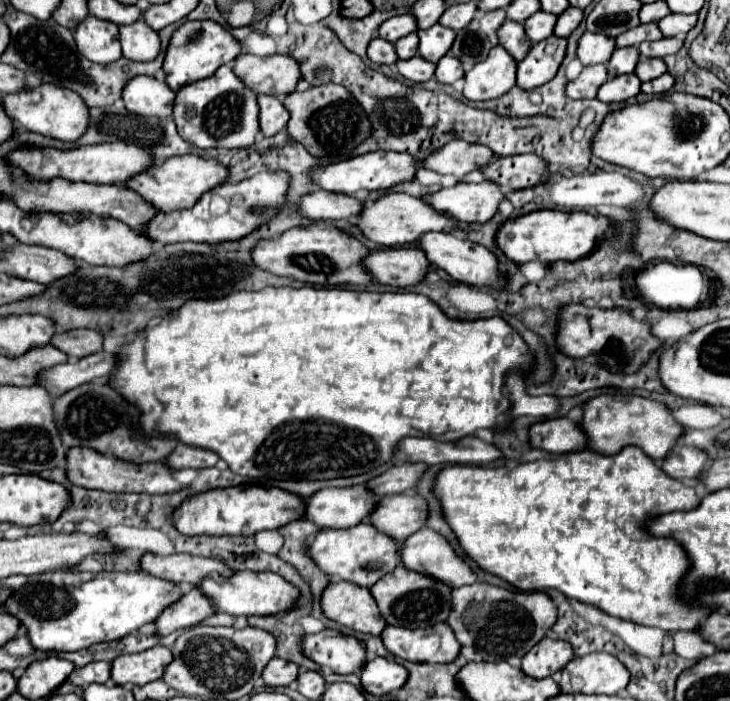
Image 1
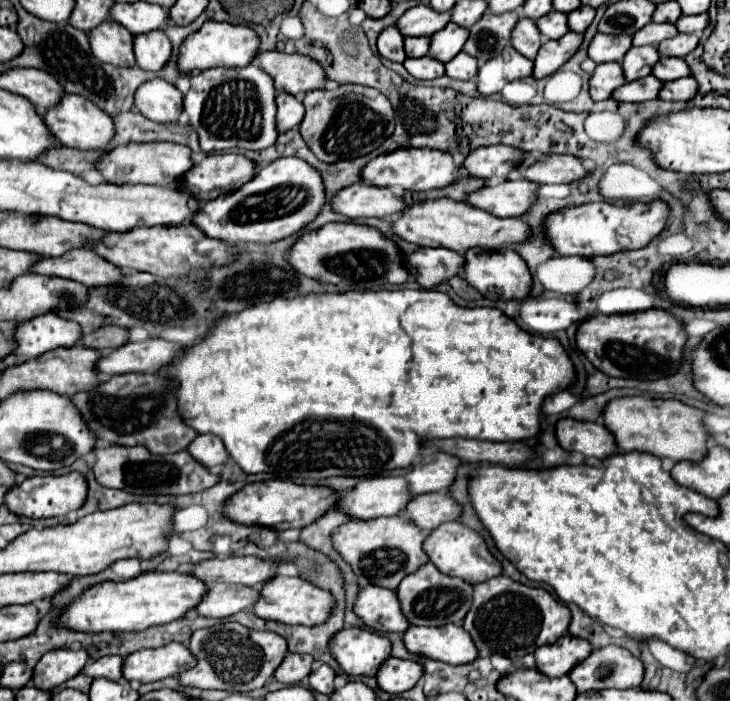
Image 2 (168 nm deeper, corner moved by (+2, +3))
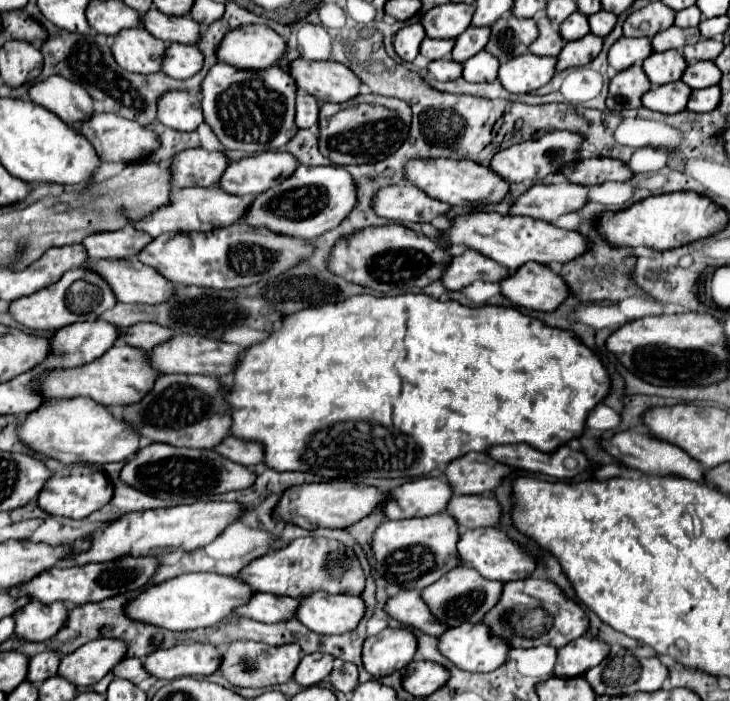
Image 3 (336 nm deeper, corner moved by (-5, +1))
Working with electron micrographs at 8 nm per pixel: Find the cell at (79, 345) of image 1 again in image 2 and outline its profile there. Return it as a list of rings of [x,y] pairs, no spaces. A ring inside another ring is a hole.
[[[104,326],[92,334],[82,336],[82,344],[96,350],[114,350],[128,342],[128,328],[120,326]]]

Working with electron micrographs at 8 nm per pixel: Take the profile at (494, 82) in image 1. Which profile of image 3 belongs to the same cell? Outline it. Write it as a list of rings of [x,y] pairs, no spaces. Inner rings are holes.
[[[531,52],[511,58],[499,66],[499,82],[509,92],[533,92],[555,74],[555,58],[541,58]]]

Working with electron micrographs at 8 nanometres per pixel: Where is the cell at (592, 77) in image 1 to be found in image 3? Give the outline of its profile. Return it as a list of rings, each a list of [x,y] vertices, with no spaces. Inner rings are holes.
[[[641,64],[629,66],[623,72],[617,72],[609,82],[607,94],[607,108],[609,110],[625,110],[625,108],[639,108],[641,96],[651,88]]]

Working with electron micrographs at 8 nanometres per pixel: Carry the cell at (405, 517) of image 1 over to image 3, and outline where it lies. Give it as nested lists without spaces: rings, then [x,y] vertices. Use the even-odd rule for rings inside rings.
[[[453,496],[445,508],[461,530],[495,526],[499,522],[499,504],[491,496]]]

